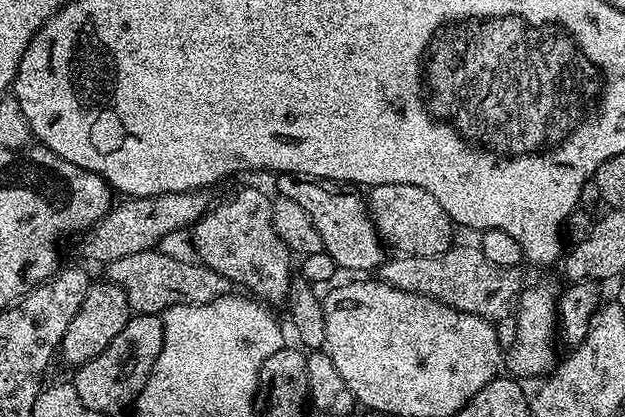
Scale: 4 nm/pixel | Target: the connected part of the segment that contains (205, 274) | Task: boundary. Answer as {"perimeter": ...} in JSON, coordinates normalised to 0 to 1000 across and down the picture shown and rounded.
{"perimeter":[[[246,592],[235,602],[216,602],[216,612],[197,612],[197,621],[173,628],[173,671],[182,674],[203,707],[203,727],[214,753],[259,753],[275,731],[323,731],[352,712],[368,710],[376,686],[350,650],[310,631],[302,621],[275,616]]]}

